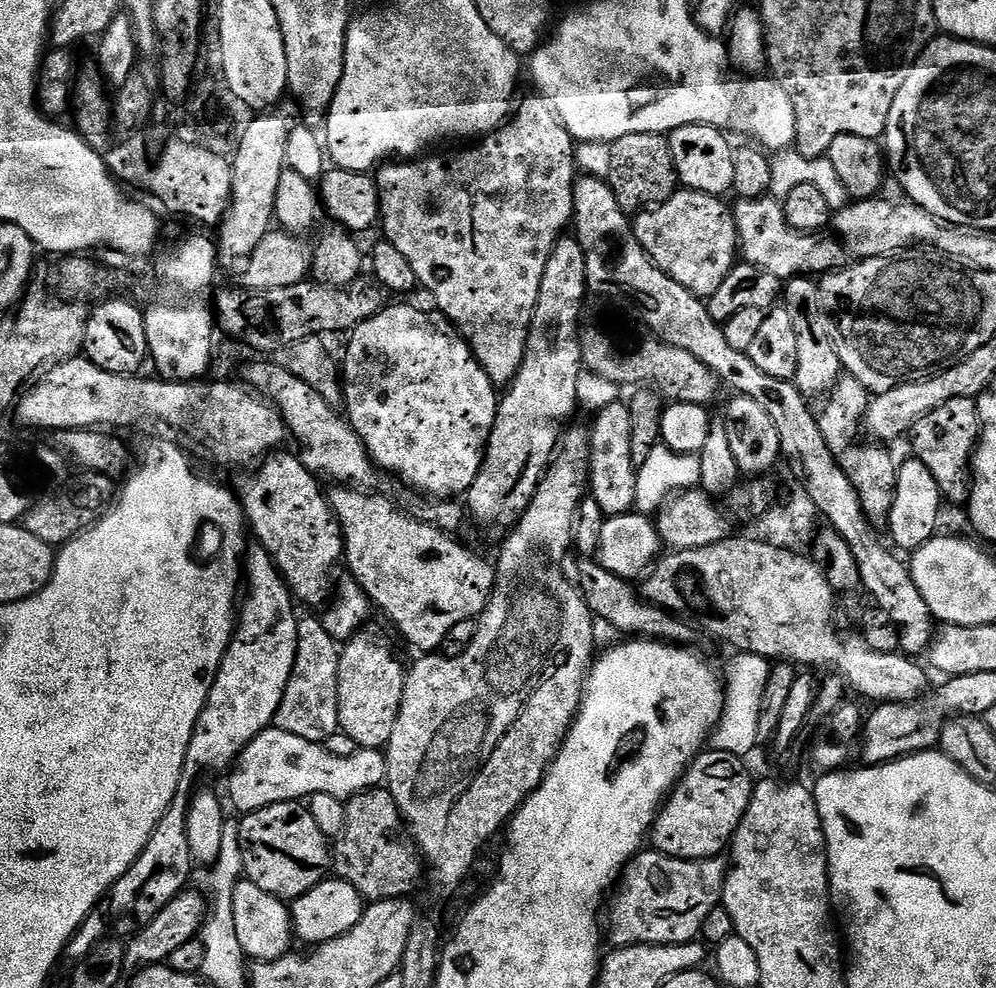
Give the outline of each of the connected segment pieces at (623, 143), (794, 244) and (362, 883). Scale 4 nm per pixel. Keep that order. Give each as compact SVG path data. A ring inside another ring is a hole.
M635 132L626 134L610 144L610 174L607 179L618 206L629 214L653 207L668 199L678 190L674 154L670 154L667 135L658 132Z
M772 199L740 200L738 206L735 205L736 229L740 235L738 252L743 263L762 266L762 270L770 270L770 274L777 276L781 282L787 282L794 276L816 278L849 263L849 253L839 239L832 238L829 244L823 244L819 235L801 234L794 230L790 222L786 222L783 203Z
M381 786L379 788L371 788L365 792L360 792L358 795L352 797L351 800L347 801L348 809L346 810L346 830L340 835L335 841L334 851L332 853L332 866L331 871L335 873L337 877L346 882L350 882L364 897L365 901L375 902L378 900L399 900L409 895L408 891L415 886L416 883L421 883L422 880L422 857L420 855L419 847L410 835L410 829L404 822L403 816L400 815L400 807L394 802L394 798L389 794L387 787Z

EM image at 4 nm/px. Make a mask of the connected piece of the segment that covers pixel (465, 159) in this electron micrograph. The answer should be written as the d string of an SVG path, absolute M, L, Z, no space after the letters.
M533 94L524 101L521 99L515 105L510 119L501 124L495 131L489 132L473 148L464 148L453 156L432 156L424 154L419 158L408 158L403 162L388 162L375 173L374 179L380 195L380 219L382 221L383 239L392 243L414 266L414 274L421 289L432 295L435 307L455 327L468 344L468 349L474 354L474 358L482 366L482 370L491 378L497 386L507 386L518 374L522 366L522 358L526 354L526 342L528 341L528 327L534 318L534 306L538 306L538 290L542 290L542 274L546 274L546 262L554 250L554 246L565 235L566 229L572 224L572 211L574 210L574 186L578 179L576 166L577 141L566 130L564 123L558 118L552 104L545 96Z

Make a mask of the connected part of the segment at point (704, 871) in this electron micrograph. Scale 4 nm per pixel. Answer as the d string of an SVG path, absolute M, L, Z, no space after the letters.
M655 850L637 852L624 865L618 887L606 912L606 932L607 935L608 932L612 935L611 943L617 948L625 948L631 944L693 943L701 935L703 923L710 912L722 904L728 866L729 861L720 856L712 856L709 860L674 860Z

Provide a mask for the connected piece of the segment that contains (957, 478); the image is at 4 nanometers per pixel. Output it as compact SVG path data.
M950 398L950 402L938 406L938 410L930 410L912 427L911 455L930 466L934 480L938 482L938 490L945 501L952 504L967 505L972 495L972 473L970 465L972 457L980 442L980 405L973 398Z

